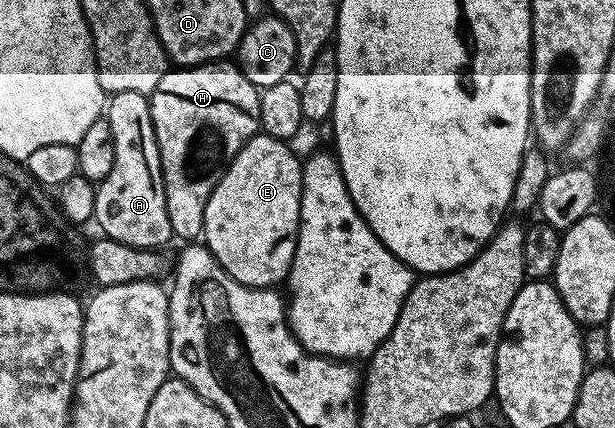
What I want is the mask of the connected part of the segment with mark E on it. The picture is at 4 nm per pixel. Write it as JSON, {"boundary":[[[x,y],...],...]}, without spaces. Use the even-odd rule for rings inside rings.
{"boundary":[[[258,132],[238,152],[238,156],[234,156],[206,204],[203,245],[208,247],[218,264],[222,264],[222,268],[234,280],[247,286],[275,287],[287,279],[288,271],[292,268],[300,227],[301,204],[301,159],[290,150],[287,141]]]}

